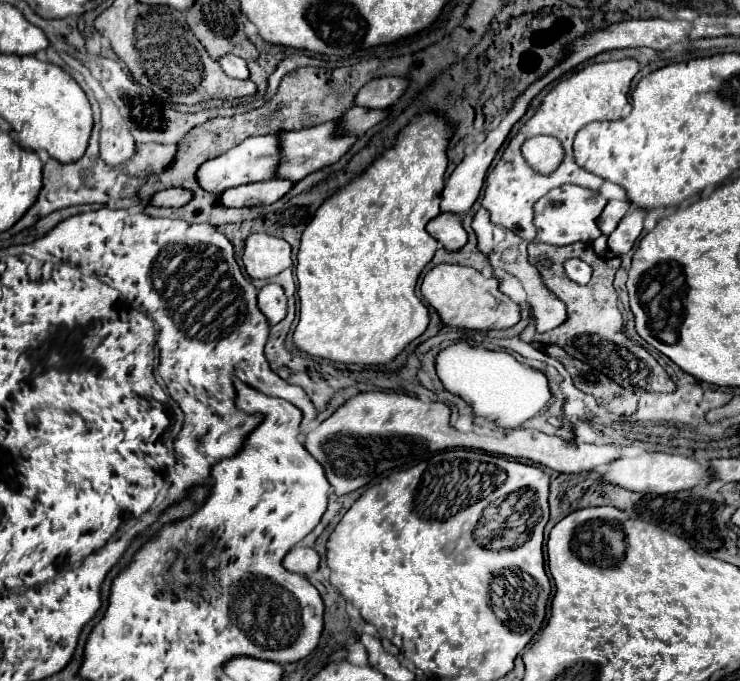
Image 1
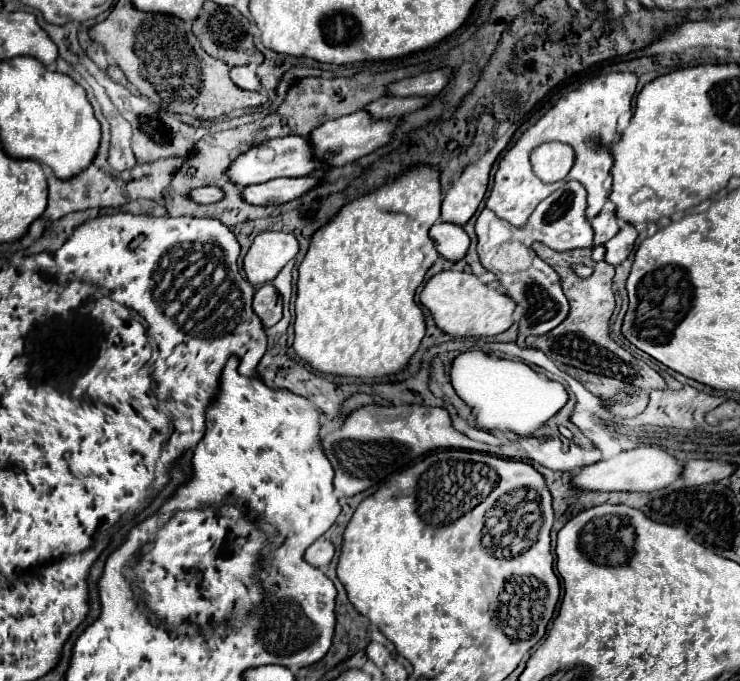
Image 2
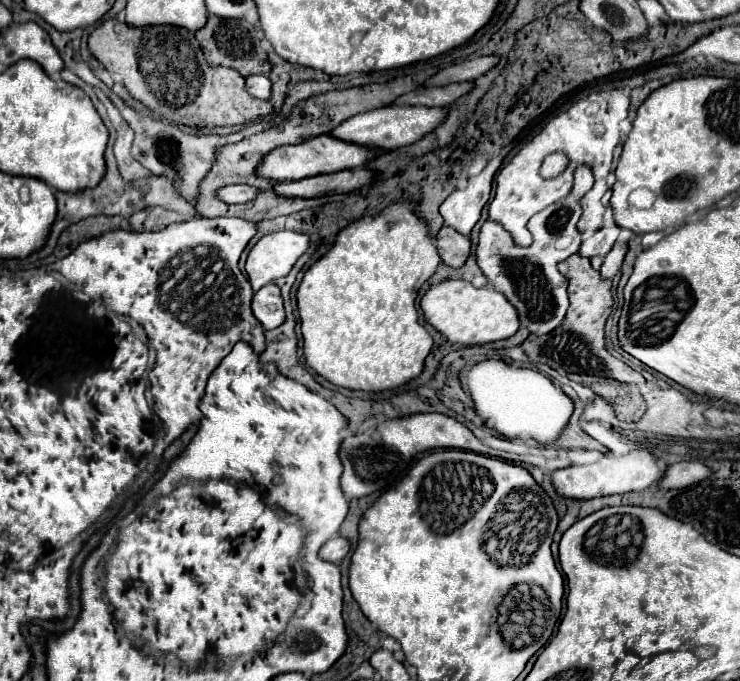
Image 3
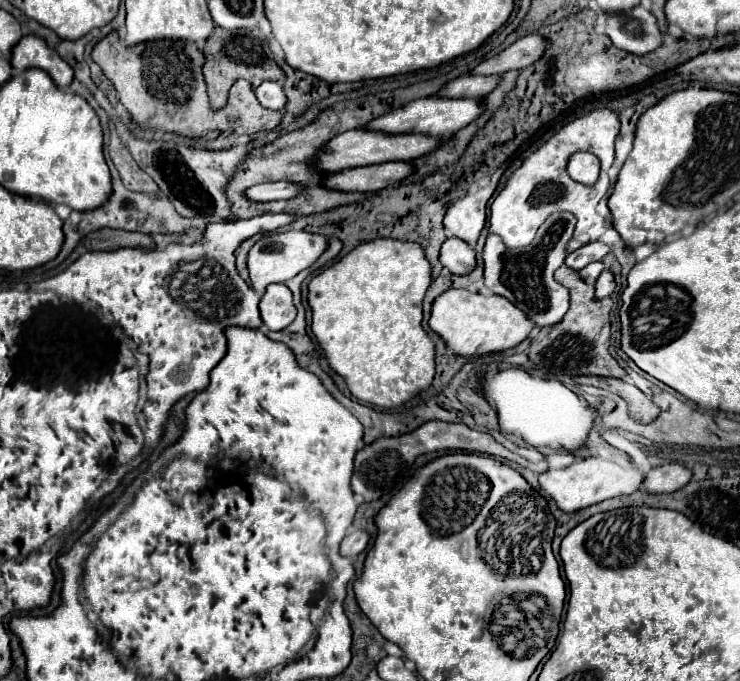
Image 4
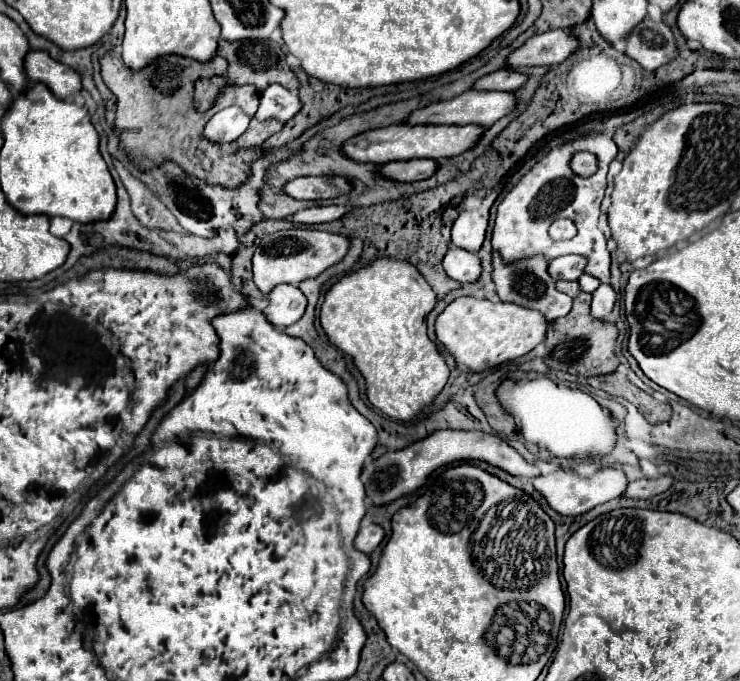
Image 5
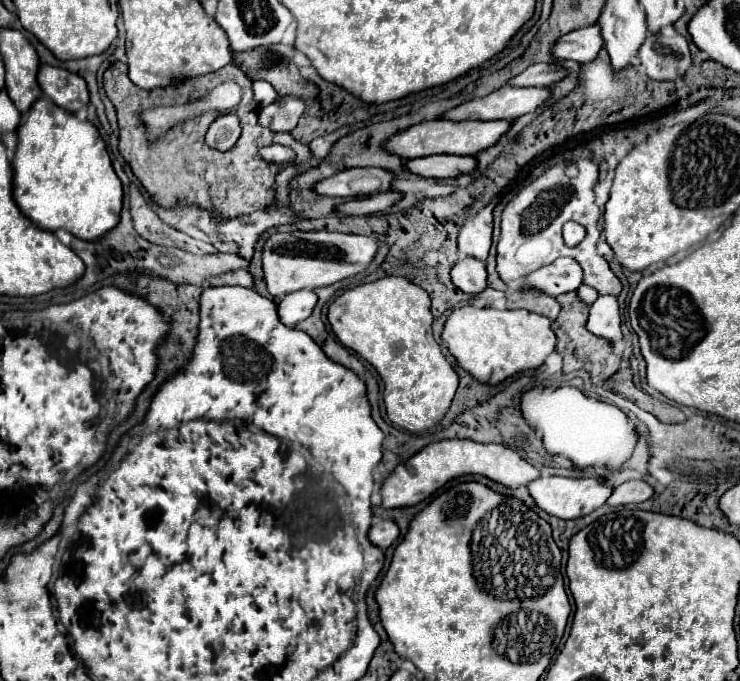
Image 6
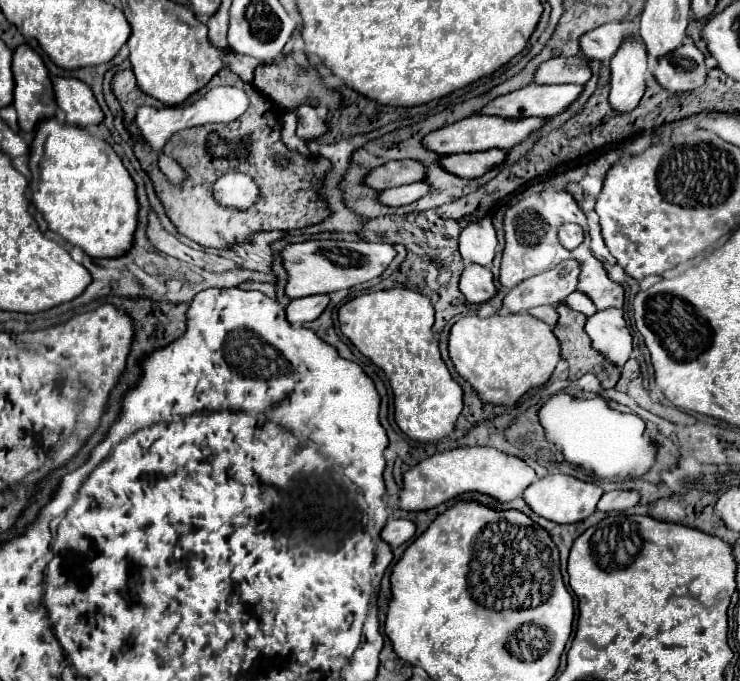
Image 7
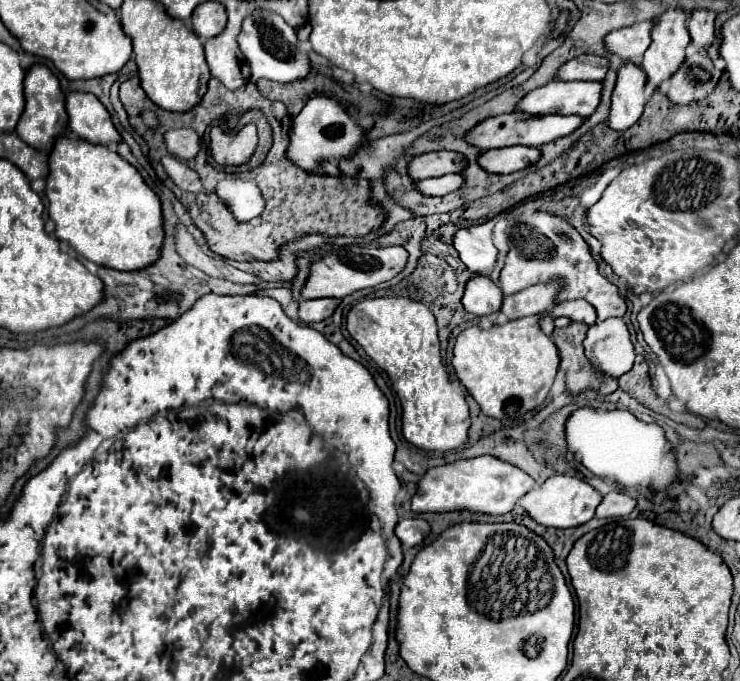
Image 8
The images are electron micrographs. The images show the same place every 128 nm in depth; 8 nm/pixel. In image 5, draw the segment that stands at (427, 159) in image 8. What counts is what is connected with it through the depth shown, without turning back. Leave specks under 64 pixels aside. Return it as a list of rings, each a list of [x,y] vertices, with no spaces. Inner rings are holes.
[[[312,176],[312,178],[296,178],[290,180],[282,192],[290,198],[302,198],[302,196],[326,196],[326,198],[338,198],[350,192],[350,186],[346,178],[338,176]]]

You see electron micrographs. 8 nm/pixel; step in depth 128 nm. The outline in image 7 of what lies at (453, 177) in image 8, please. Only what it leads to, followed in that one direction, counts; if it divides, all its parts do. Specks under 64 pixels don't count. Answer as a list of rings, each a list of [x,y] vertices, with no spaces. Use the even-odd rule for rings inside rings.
[[[414,182],[414,184],[406,184],[406,186],[398,186],[398,188],[390,188],[384,190],[376,196],[376,200],[384,206],[402,206],[402,204],[410,204],[416,202],[420,196],[428,194],[428,186],[424,182]]]

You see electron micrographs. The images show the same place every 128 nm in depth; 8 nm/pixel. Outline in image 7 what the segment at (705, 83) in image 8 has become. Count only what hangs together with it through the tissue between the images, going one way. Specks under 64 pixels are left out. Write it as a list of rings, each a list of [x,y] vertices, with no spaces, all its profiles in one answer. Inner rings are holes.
[[[688,36],[684,38],[682,46],[664,58],[658,58],[654,66],[656,82],[670,92],[698,88],[704,84],[706,72],[708,68],[704,64],[704,54],[692,44]]]

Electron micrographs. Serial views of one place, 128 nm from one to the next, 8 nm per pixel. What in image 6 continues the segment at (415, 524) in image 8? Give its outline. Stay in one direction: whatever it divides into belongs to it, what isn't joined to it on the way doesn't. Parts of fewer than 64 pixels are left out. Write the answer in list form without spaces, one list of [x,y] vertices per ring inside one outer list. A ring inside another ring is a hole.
[[[376,520],[368,530],[368,540],[380,550],[386,550],[396,538],[398,538],[398,526],[392,520]]]

